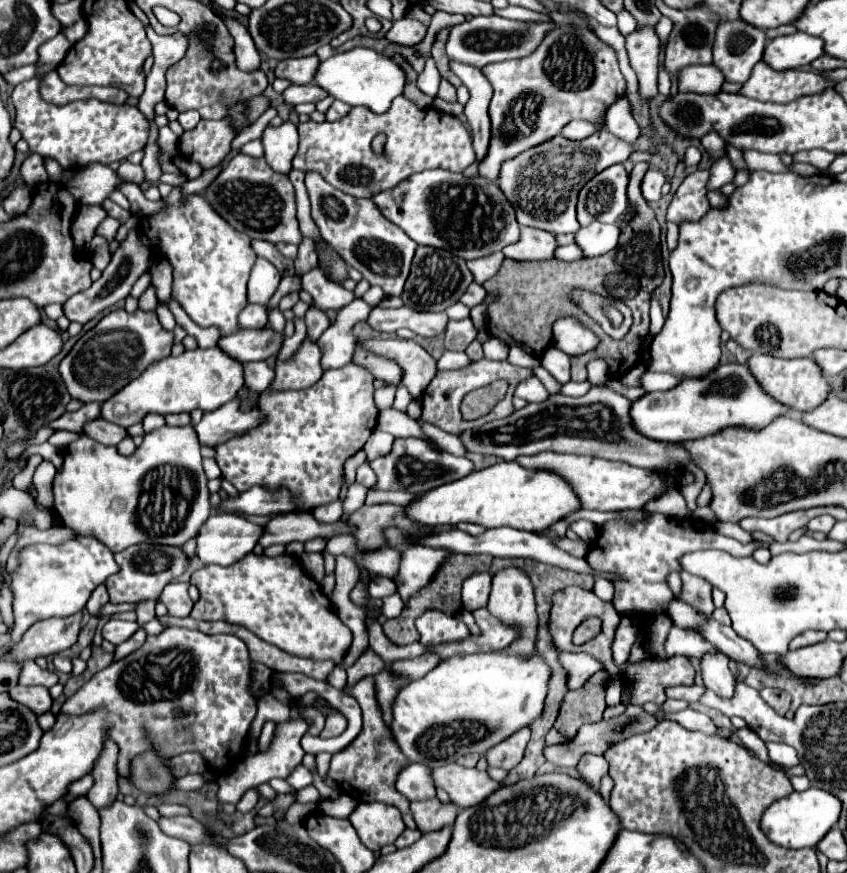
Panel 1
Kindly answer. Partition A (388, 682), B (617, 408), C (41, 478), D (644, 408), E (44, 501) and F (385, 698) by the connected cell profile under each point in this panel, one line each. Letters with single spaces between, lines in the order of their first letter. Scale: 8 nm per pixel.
A F
B
C E
D

